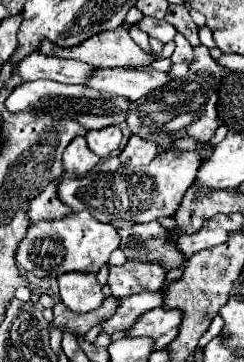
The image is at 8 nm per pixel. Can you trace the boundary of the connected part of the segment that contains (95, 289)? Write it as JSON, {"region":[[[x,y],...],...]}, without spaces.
{"region":[[[77,272],[61,274],[59,292],[61,292],[61,302],[75,314],[91,312],[103,304],[101,286],[95,274],[77,274]]]}

